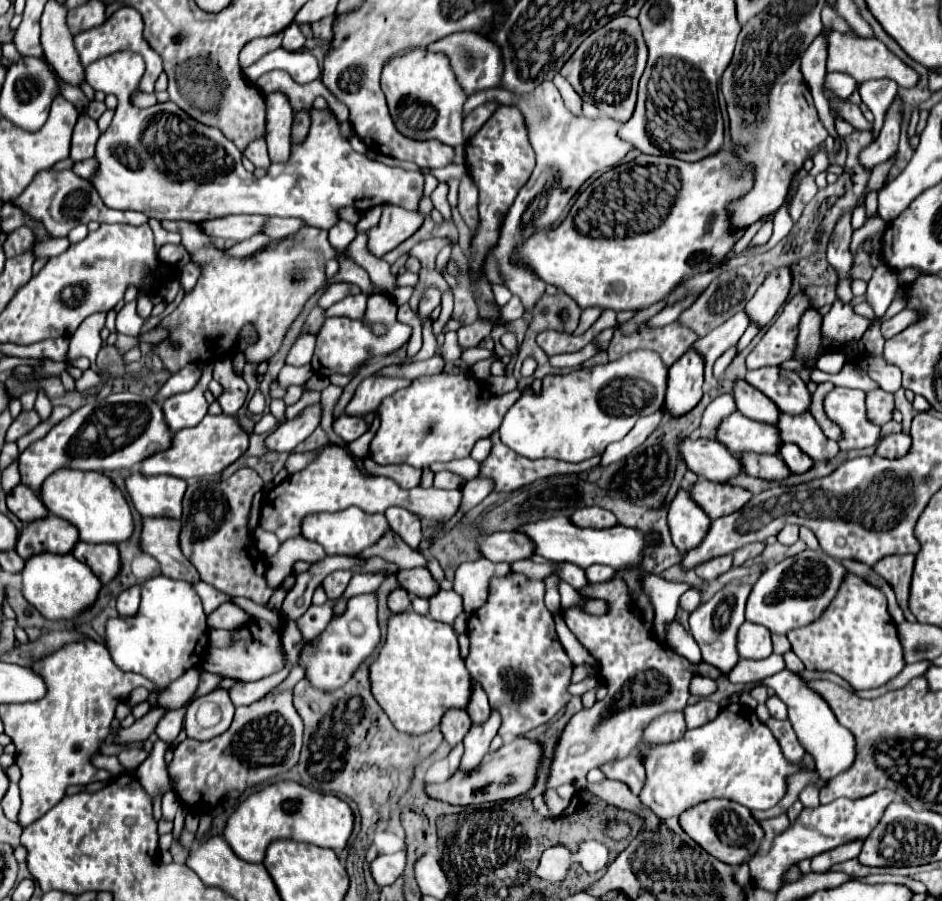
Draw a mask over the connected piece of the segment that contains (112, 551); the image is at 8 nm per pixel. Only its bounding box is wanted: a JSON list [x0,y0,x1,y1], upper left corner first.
[71,542,121,584]

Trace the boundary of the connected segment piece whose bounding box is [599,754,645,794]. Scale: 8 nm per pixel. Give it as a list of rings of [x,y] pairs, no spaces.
[[[629,754],[625,758],[601,764],[599,770],[609,778],[609,780],[619,780],[625,782],[633,794],[639,794],[643,788],[643,780],[645,780],[645,770],[639,762],[639,758],[635,758],[635,754]]]

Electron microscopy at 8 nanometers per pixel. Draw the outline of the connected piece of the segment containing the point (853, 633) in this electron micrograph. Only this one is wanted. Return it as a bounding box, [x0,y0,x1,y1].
[787,572,905,690]

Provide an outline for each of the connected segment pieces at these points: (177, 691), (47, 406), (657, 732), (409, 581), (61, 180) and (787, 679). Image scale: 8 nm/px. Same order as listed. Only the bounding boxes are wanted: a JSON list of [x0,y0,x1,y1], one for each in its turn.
[[157,670,199,710],[35,390,52,421],[643,712,685,744],[397,568,439,598],[11,170,149,238],[759,670,855,780]]

